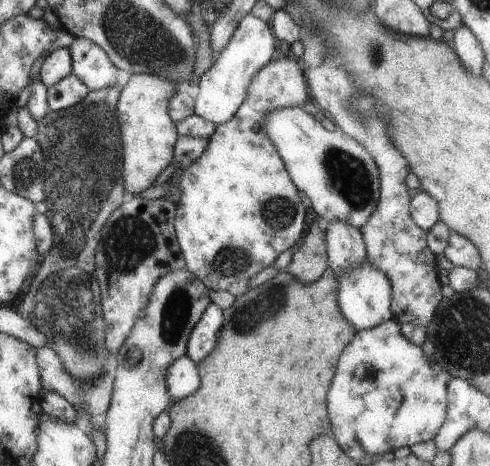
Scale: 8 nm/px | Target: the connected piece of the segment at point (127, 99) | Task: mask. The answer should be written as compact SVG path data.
M138 73L131 75L118 95L115 115L120 135L119 146L122 148L120 176L125 199L151 187L159 173L172 162L178 135L167 115L167 102L177 91L176 85L152 73Z

